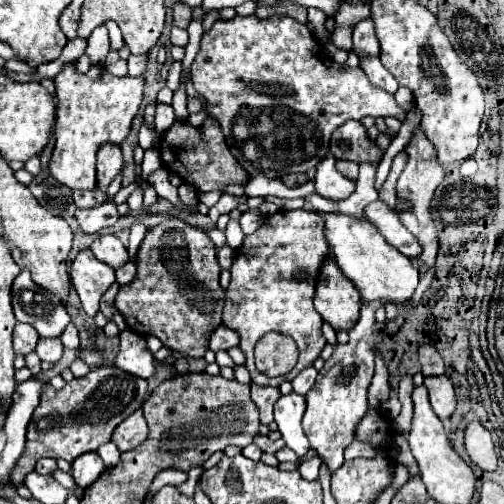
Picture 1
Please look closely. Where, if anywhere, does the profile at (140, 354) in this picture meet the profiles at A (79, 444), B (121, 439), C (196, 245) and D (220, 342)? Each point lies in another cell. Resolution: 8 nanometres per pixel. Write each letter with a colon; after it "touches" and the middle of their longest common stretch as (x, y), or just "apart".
A: touches (129, 372)
B: apart
C: touches (135, 331)
D: apart

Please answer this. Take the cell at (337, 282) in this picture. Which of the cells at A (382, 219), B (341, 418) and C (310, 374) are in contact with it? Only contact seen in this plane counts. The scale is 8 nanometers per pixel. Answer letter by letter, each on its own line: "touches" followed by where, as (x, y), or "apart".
A: apart
B: touches (358, 314)
C: apart

